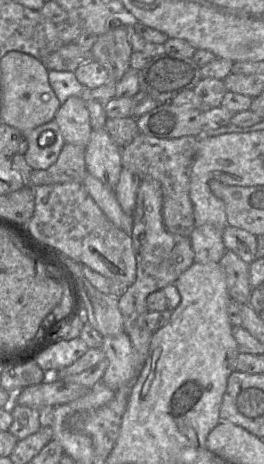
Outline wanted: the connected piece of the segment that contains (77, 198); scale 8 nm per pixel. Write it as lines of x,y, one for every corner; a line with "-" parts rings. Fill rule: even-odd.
82,183
39,185
32,188
34,213
27,228
34,237
103,276
130,286
136,280
132,237
117,228
103,213

